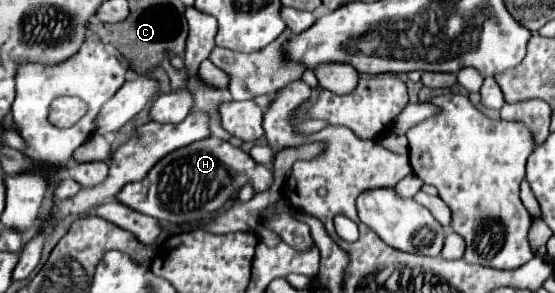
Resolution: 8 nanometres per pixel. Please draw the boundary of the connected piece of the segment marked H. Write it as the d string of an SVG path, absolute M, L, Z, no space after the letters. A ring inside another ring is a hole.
M207 137L165 155L155 163L143 181L127 183L115 195L115 199L129 209L149 215L161 223L181 225L209 217L213 211L223 207L231 193L241 189L245 181L251 181L259 193L267 191L273 185L273 167L253 165L253 159L239 147L233 147L221 139Z

